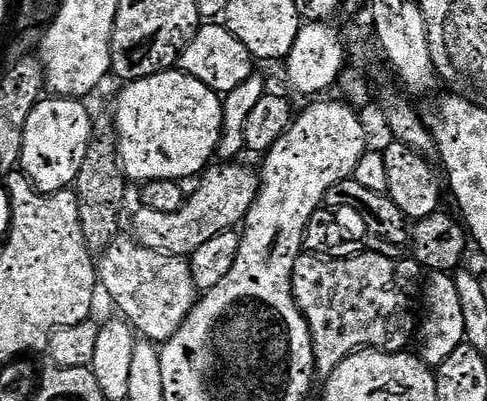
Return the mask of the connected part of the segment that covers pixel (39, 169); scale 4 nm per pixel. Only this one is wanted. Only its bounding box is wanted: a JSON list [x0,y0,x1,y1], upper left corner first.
[19,97,93,195]

